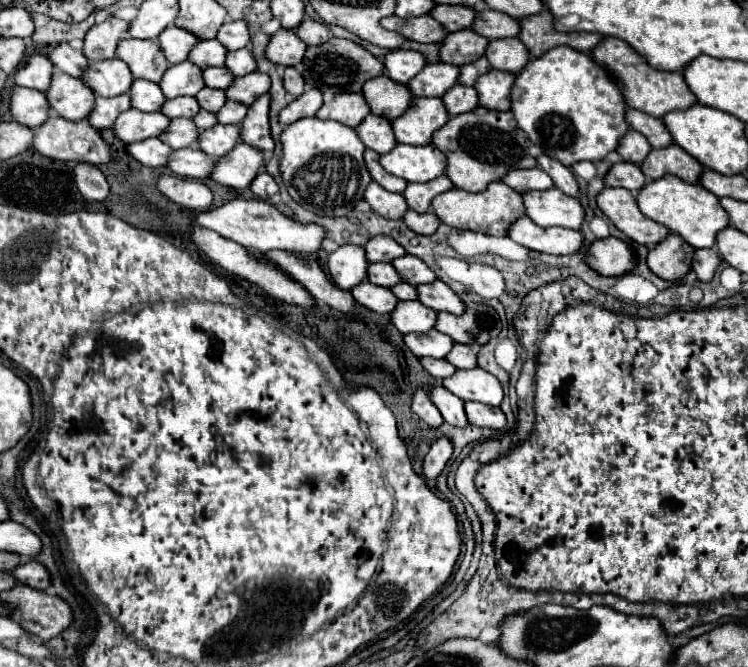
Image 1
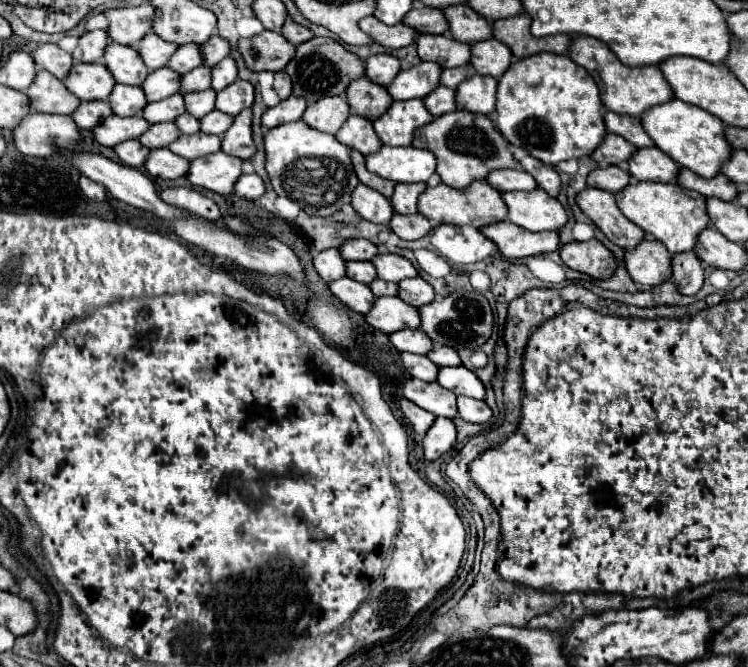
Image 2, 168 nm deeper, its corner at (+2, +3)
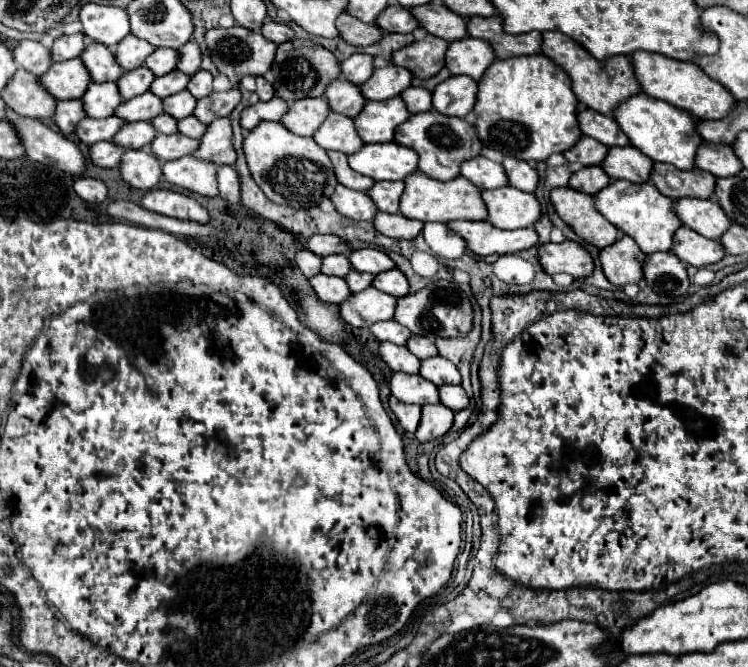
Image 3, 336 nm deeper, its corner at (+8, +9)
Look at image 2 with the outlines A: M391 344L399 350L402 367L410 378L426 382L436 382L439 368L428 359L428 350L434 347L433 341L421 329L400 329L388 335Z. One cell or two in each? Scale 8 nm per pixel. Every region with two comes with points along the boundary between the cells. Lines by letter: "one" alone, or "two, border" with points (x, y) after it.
A: two, border (400, 352), (409, 350), (415, 354), (424, 354), (426, 356)

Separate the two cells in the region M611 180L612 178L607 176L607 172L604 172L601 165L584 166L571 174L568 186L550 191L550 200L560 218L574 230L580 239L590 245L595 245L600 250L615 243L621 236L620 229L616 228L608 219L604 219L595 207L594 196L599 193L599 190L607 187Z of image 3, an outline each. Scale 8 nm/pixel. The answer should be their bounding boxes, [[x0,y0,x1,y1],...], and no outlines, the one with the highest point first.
[[568,165,612,196],[550,186,621,250]]

